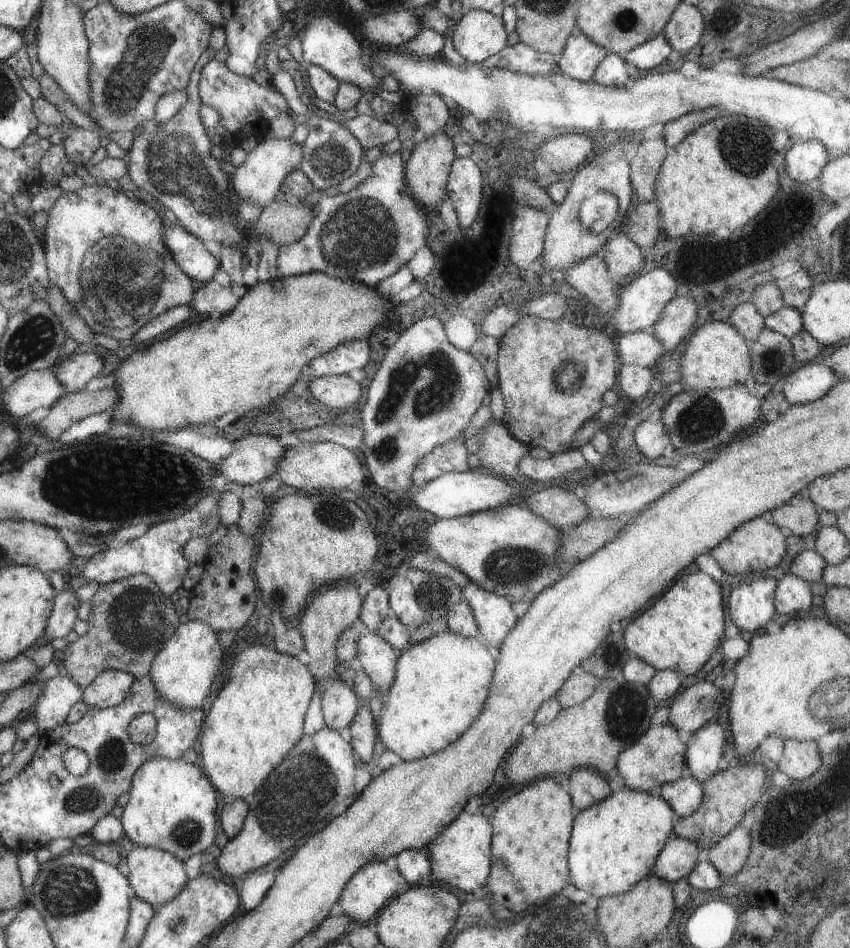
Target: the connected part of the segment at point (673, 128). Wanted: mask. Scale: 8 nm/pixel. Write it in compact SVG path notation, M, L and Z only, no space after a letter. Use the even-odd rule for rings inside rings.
M711 107L691 111L690 113L681 115L674 121L666 122L661 130L661 138L664 140L667 148L673 148L690 132L693 132L693 130L705 124L705 122L713 120L715 117L719 117L718 110Z

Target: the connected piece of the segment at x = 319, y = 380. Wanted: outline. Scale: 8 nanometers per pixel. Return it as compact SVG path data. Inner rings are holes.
M355 374L311 377L307 388L317 402L332 409L348 409L361 396Z

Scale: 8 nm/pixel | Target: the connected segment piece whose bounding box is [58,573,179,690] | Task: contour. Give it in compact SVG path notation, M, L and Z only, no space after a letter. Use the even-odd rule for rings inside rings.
M135 573L118 581L99 585L88 601L91 604L91 612L86 620L87 631L75 638L73 642L67 643L59 653L61 672L82 690L100 672L107 669L125 671L135 678L147 674L153 657L179 624L169 596L164 595L146 574Z

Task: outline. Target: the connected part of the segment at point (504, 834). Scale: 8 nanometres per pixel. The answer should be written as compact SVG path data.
M581 767L571 771L565 785L553 779L540 778L497 806L489 820L492 866L477 895L477 898L483 896L485 900L493 900L495 896L495 902L491 904L487 900L487 904L497 920L509 920L515 914L521 914L533 902L557 894L567 884L566 856L575 812L585 810L611 793L609 785L596 770Z

